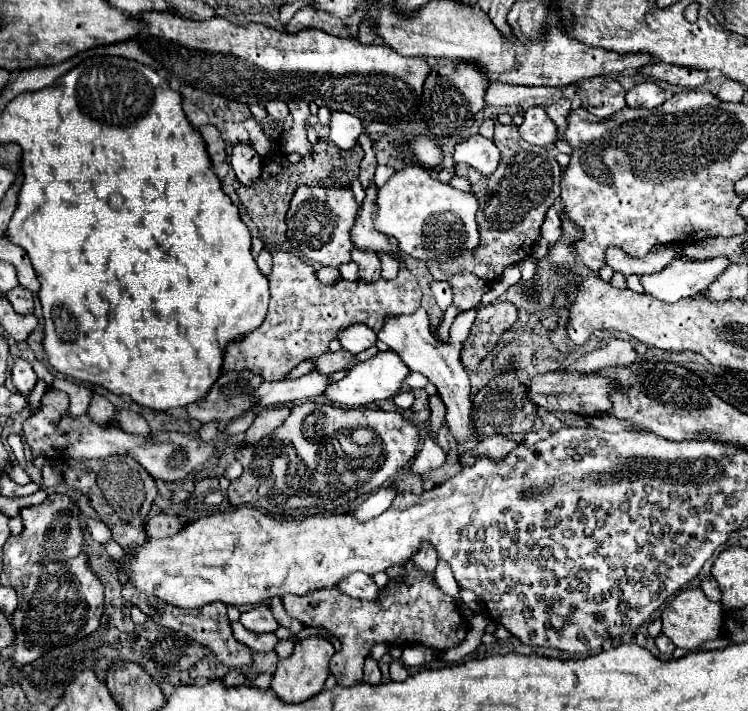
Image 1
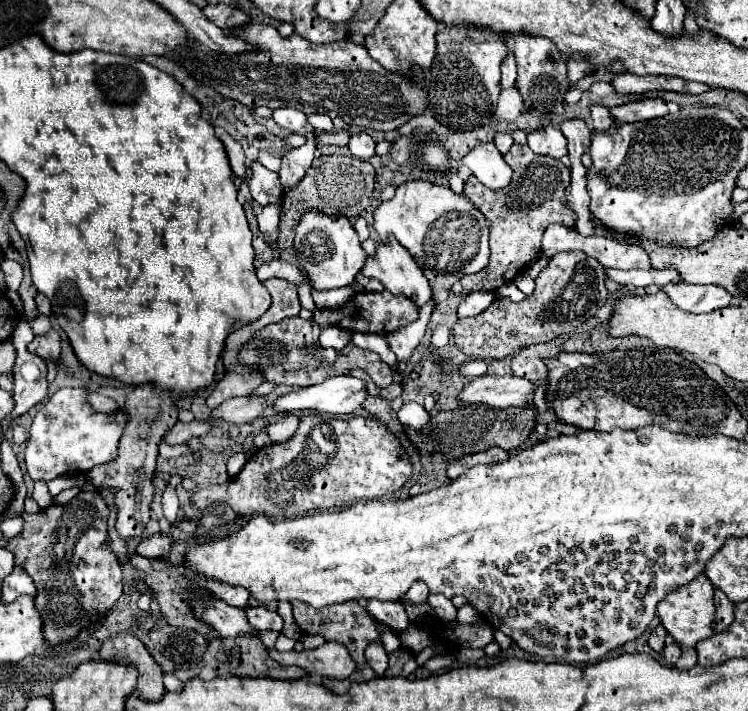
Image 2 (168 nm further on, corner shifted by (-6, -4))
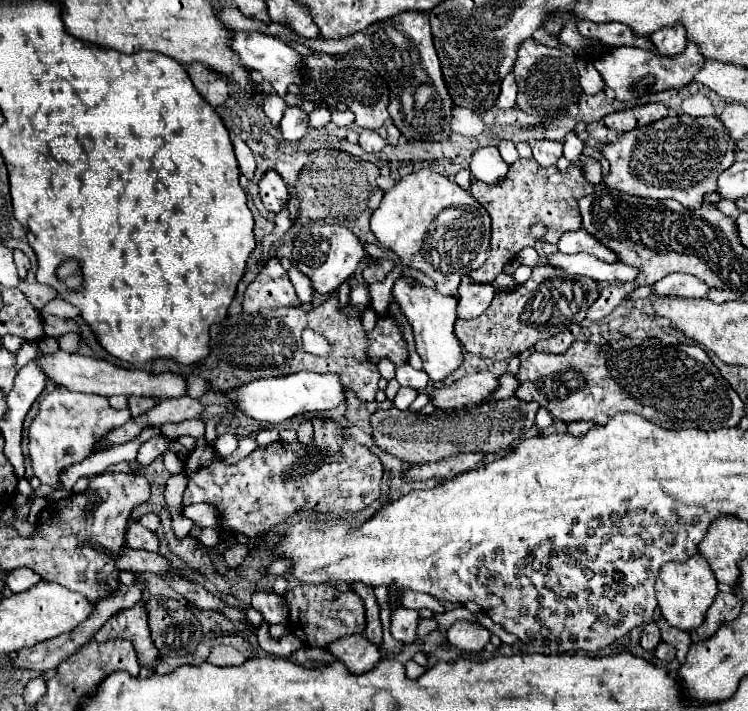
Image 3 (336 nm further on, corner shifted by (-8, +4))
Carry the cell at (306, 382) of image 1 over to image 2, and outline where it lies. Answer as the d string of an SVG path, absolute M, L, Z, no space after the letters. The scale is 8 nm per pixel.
M237 396L219 404L211 412L211 418L221 418L233 424L247 424L261 418L265 408L269 408L267 396Z

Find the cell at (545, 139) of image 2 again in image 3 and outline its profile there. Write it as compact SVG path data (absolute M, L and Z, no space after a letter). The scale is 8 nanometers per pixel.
M537 140L533 142L533 158L541 166L555 166L561 158L563 142L549 142L549 140Z

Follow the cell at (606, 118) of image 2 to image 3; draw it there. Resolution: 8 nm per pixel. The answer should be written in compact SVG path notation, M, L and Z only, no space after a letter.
M595 122L595 124L589 124L587 126L587 132L591 138L595 138L597 142L605 144L609 140L609 128L605 128L601 122Z

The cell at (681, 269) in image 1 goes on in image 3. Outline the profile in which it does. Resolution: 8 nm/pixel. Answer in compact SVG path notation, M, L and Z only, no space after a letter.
M555 252L555 254L547 254L539 258L541 264L545 266L553 266L559 268L563 272L567 272L569 276L587 276L599 282L633 282L637 272L635 268L621 264L621 262L601 262L595 260L595 256L587 256L587 254L563 254L563 252Z

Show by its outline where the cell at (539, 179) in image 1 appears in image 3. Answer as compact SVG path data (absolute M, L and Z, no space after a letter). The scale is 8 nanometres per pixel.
M523 158L509 166L509 174L499 184L483 184L479 180L473 180L469 192L491 216L491 246L485 264L471 272L471 278L479 280L481 284L493 282L503 272L505 262L517 258L517 254L525 246L533 246L535 238L529 234L533 222L547 224L545 242L551 244L557 244L561 234L579 230L581 216L577 202L591 190L593 184L585 180L585 172L581 166L569 166L565 172L561 172L557 166L543 168L541 164L535 164L535 160Z

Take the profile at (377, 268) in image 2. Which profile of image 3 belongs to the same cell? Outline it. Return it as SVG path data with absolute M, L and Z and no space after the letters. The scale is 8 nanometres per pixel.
M401 276L393 286L393 298L399 304L401 312L409 320L413 328L415 338L415 352L423 360L423 370L433 382L441 382L447 376L451 376L461 364L463 364L463 350L461 344L453 332L453 322L457 318L455 314L455 296L443 296L437 290L431 290L411 278Z

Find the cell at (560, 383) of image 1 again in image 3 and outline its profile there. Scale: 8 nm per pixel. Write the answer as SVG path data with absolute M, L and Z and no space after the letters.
M477 372L453 382L451 386L431 390L429 402L435 406L435 410L457 410L469 404L479 404L483 398L493 394L497 386L499 380L493 374Z

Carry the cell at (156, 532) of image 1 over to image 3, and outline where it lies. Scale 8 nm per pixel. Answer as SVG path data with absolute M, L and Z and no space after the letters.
M129 524L127 532L125 532L125 546L127 548L141 548L141 550L157 552L159 550L159 540L145 526L141 526L141 524Z

